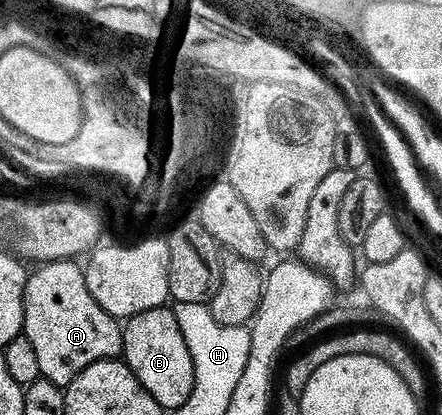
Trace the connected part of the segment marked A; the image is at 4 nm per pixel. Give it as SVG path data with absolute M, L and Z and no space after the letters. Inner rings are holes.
M74 260L43 262L27 273L22 329L26 338L32 340L42 377L63 388L88 364L99 362L102 358L118 358L122 352L122 326L119 319L113 318L100 308L100 304L96 304L92 292L88 292L83 267Z

